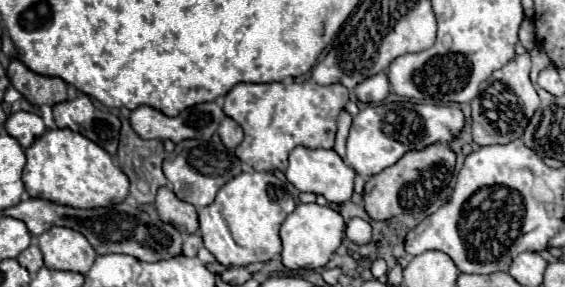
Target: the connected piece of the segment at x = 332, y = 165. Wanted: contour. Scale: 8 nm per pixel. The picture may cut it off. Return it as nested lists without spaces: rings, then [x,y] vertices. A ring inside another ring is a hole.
[[[296,146],[290,152],[288,158],[288,168],[286,168],[286,178],[290,184],[294,184],[302,192],[314,192],[322,194],[328,202],[340,204],[350,200],[352,190],[354,190],[354,176],[356,172],[344,164],[344,160],[336,154],[336,150],[326,150],[326,148],[306,148],[306,146]]]

